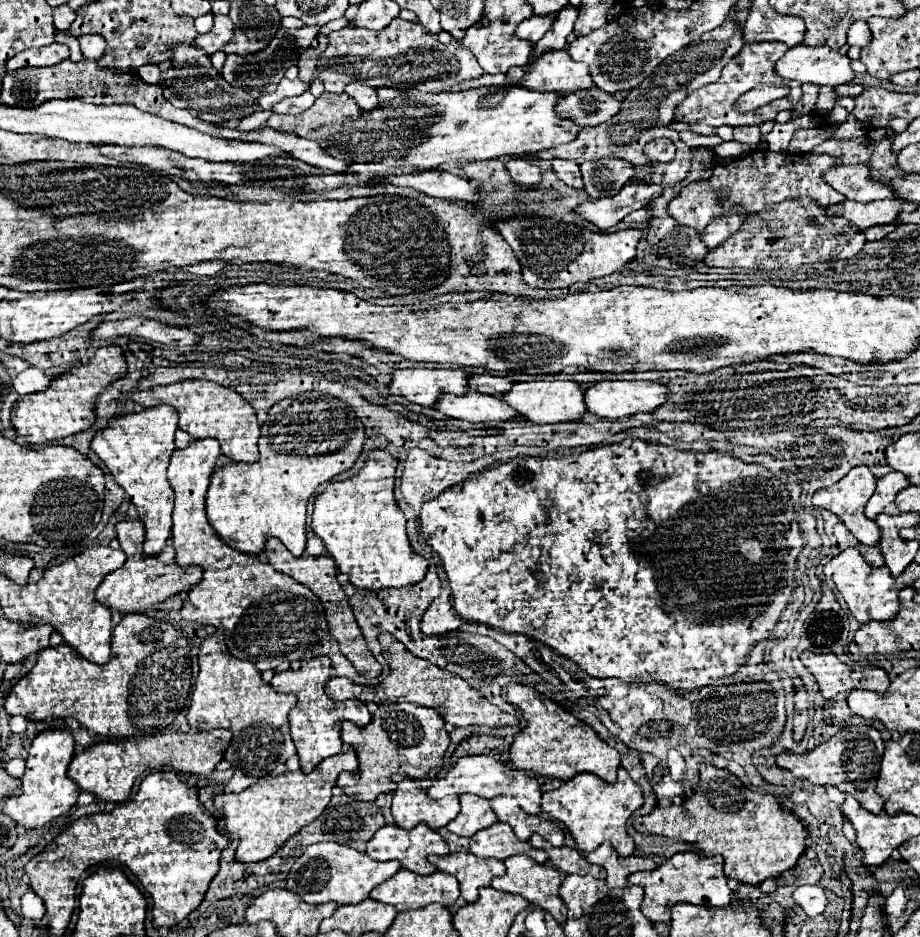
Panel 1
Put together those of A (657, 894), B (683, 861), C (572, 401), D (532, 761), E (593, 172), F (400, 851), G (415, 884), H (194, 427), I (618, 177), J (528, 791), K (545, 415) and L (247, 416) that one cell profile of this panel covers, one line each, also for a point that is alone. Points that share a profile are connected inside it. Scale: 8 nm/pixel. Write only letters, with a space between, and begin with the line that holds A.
A B
C K
D
E I
F
G
H L
J

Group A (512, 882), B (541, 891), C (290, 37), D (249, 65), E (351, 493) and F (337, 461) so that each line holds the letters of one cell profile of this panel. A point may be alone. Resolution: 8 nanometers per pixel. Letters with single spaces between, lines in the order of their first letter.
A B
C D
E
F

